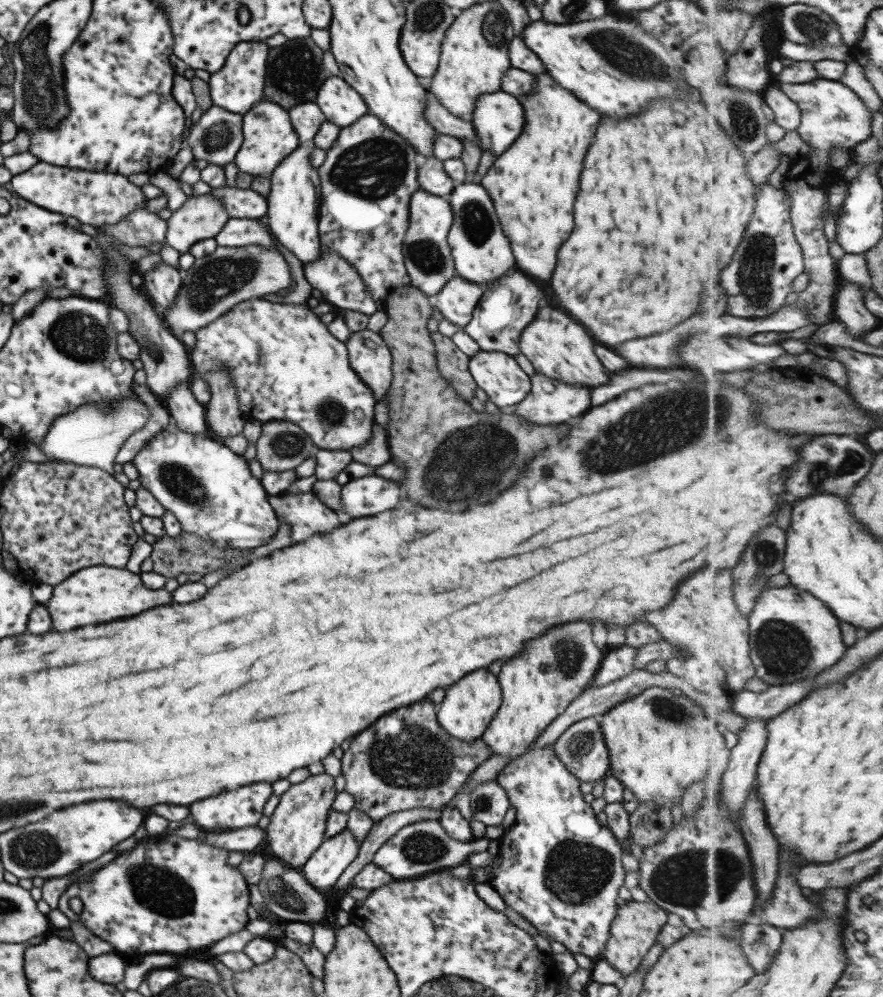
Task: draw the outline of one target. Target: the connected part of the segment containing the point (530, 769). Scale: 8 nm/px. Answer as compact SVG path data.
M554 743L515 757L503 770L498 770L495 782L506 790L511 807L516 808L516 822L500 838L498 854L502 864L494 868L489 884L507 906L542 931L550 941L564 944L572 954L584 954L598 960L610 938L611 923L621 903L619 890L626 874L622 862L623 846L608 827L598 822L590 803L583 799L581 781L558 759Z

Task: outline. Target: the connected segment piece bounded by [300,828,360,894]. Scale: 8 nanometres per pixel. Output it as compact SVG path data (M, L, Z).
M346 828L325 840L300 870L306 880L323 894L334 887L340 875L358 857L358 849L360 842Z

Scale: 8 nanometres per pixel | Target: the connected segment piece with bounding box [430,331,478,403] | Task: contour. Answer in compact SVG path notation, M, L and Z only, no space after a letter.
M438 331L430 332L430 338L436 348L438 372L442 374L442 378L448 380L448 384L456 390L456 394L469 403L474 398L478 387L468 370L470 356L462 352L450 337L446 337Z

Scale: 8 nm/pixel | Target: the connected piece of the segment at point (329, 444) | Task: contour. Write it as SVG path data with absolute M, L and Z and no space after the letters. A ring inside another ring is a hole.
M270 297L263 299L251 299L242 303L239 303L235 307L232 307L228 312L225 312L220 318L214 320L214 322L199 328L195 332L196 344L194 348L189 350L189 356L191 359L192 368L194 372L204 373L204 371L230 371L230 377L236 385L236 395L238 395L238 407L242 410L244 416L252 419L259 420L262 423L268 421L288 421L297 424L308 436L311 437L316 448L324 448L324 450L352 450L352 448L358 448L372 438L372 426L375 422L375 408L376 408L376 396L374 391L370 387L366 386L366 383L352 370L349 364L348 348L346 348L345 342L338 340L335 336L330 334L328 326L324 324L320 316L316 316L312 312L311 308L306 304L292 305L292 304L277 304L270 301ZM361 410L364 414L362 420L354 420L354 412Z

